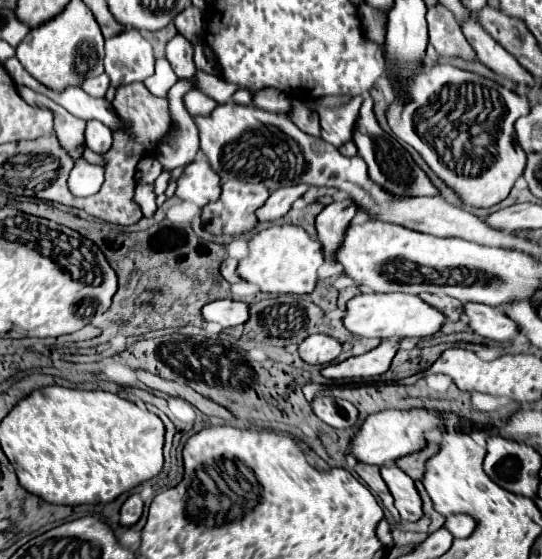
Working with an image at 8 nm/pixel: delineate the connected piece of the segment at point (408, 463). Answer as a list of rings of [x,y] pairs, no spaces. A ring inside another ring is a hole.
[[[429,442],[423,450],[411,452],[411,456],[401,456],[399,460],[395,460],[395,464],[403,472],[407,472],[407,476],[411,476],[413,480],[421,480],[421,476],[423,476],[423,464],[425,464],[423,460],[427,460],[427,456],[435,454],[435,450],[437,450],[437,444]]]

